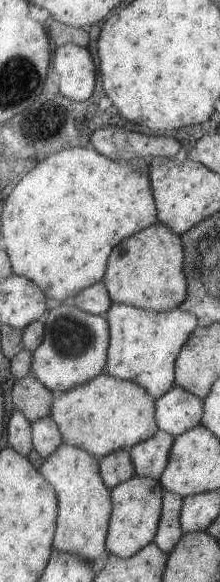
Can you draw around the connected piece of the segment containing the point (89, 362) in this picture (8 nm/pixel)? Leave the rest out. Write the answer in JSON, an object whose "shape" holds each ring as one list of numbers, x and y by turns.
{"shape":[[58,304,46,312,44,321,46,336,43,345,33,352,33,372,53,393,61,395,105,372,111,345,111,328,105,315,89,313,75,304]]}

